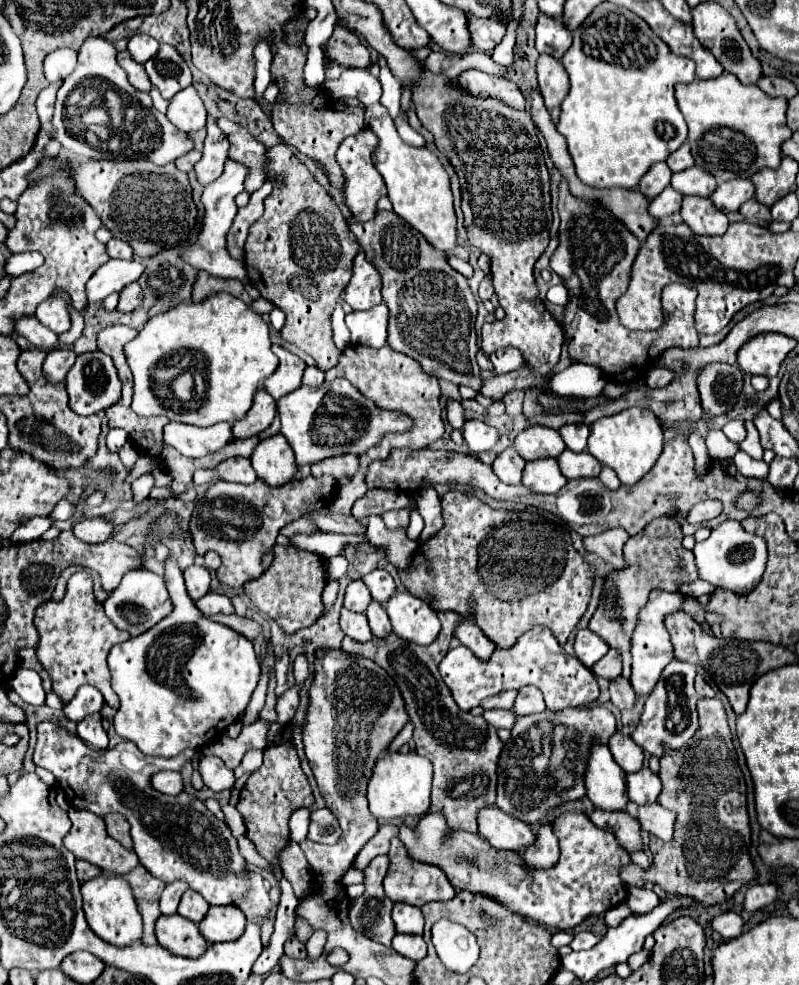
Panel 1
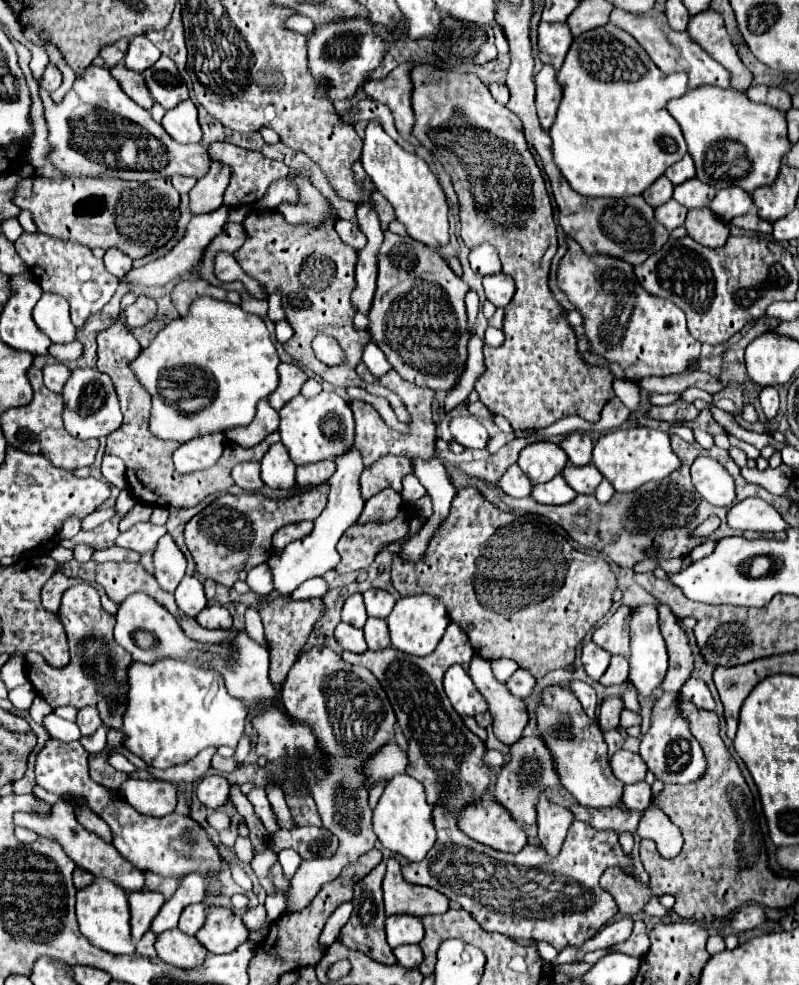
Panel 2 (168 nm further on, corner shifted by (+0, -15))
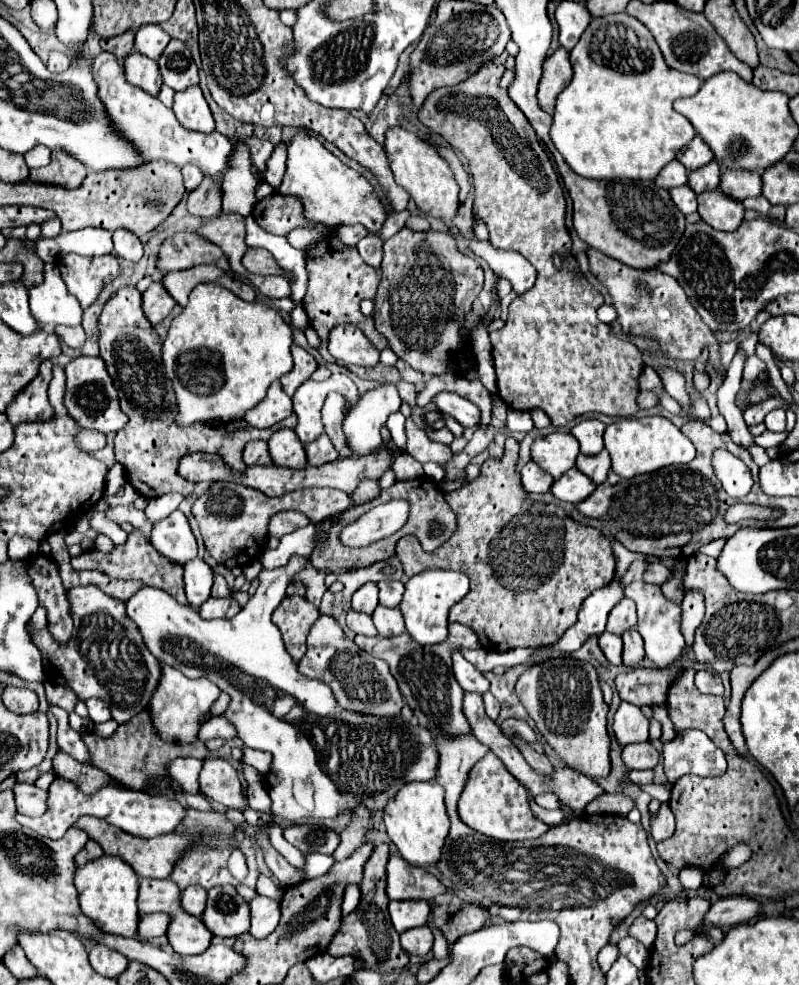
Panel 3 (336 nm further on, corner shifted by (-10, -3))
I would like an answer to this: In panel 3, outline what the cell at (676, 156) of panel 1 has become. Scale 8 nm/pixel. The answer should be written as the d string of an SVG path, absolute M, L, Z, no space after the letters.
M696 135L696 137L678 153L676 159L678 159L688 171L694 171L694 169L700 169L700 167L708 165L708 163L714 159L714 155L712 155L710 147Z

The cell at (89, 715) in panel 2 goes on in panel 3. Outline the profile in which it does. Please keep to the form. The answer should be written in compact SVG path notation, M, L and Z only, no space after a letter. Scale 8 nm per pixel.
M88 699L86 705L88 705L90 719L94 723L102 723L102 721L108 721L110 719L110 709L108 709L108 705L102 699Z

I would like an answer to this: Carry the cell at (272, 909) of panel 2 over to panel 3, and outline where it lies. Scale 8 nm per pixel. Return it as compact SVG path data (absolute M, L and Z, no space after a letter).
M306 853L304 859L306 859L306 865L304 865L304 869L300 869L304 875L302 881L326 874L335 862L332 856L320 853Z

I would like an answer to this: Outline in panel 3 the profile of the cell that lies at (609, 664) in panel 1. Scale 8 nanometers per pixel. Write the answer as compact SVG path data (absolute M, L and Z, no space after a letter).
M630 629L622 635L624 639L624 653L622 653L622 663L626 667L636 667L644 659L644 643L642 637L636 629Z

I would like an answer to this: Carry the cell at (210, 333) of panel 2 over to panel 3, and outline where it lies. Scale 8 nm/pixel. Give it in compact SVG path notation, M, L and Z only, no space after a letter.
M216 283L196 285L190 293L188 305L172 319L168 337L162 343L162 363L176 393L176 423L192 425L196 421L242 419L248 409L256 407L264 399L266 389L292 369L290 345L292 327L284 323L276 309L256 301L246 303Z

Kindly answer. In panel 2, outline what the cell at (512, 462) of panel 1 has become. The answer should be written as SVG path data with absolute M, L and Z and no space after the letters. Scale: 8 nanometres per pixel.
M512 465L504 473L498 487L510 497L528 497L532 493L532 481L522 473L522 469L518 465Z

